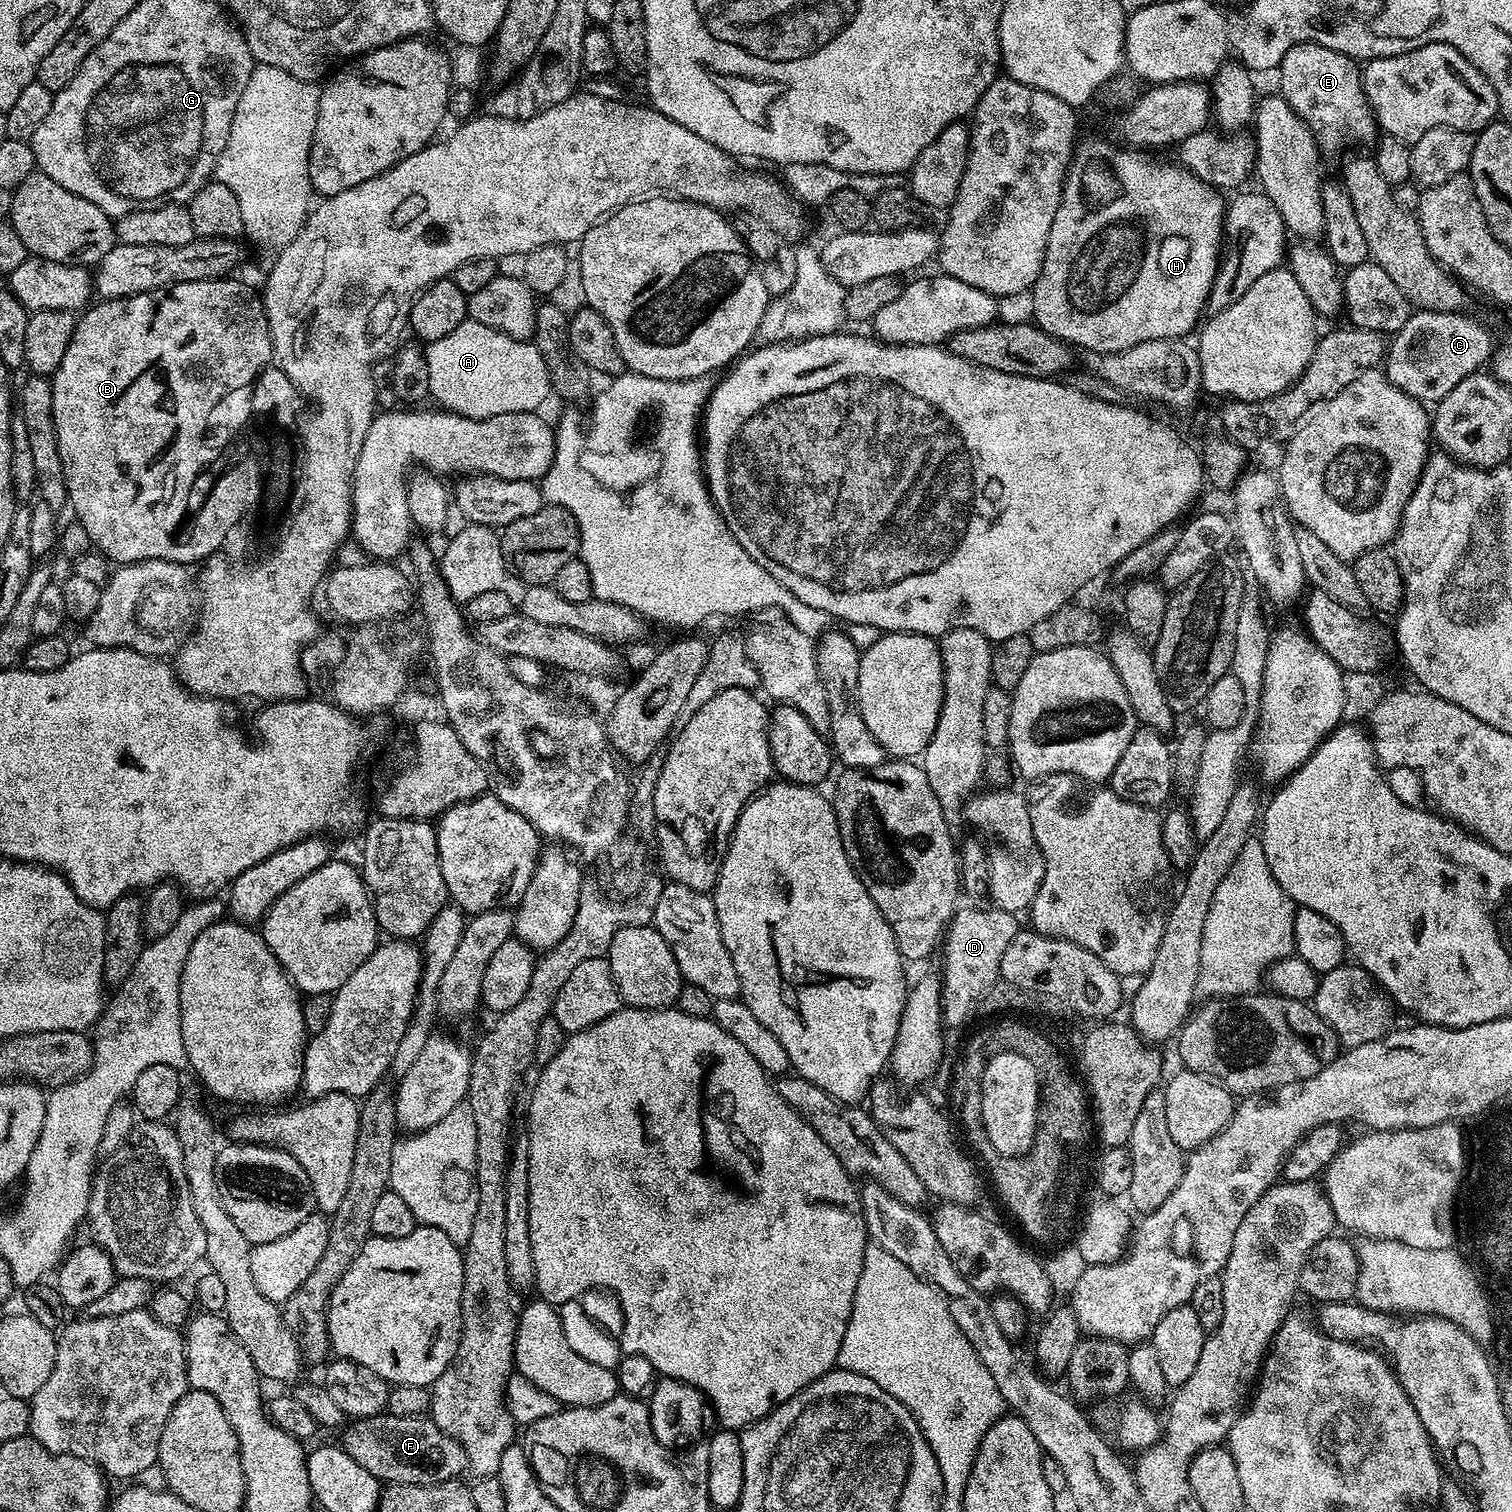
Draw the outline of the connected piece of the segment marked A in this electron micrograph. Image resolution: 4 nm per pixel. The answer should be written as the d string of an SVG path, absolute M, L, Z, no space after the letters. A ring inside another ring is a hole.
M474 319L463 320L446 338L424 348L430 370L430 396L441 409L484 420L500 414L536 412L553 395L552 379L535 343L515 340Z

